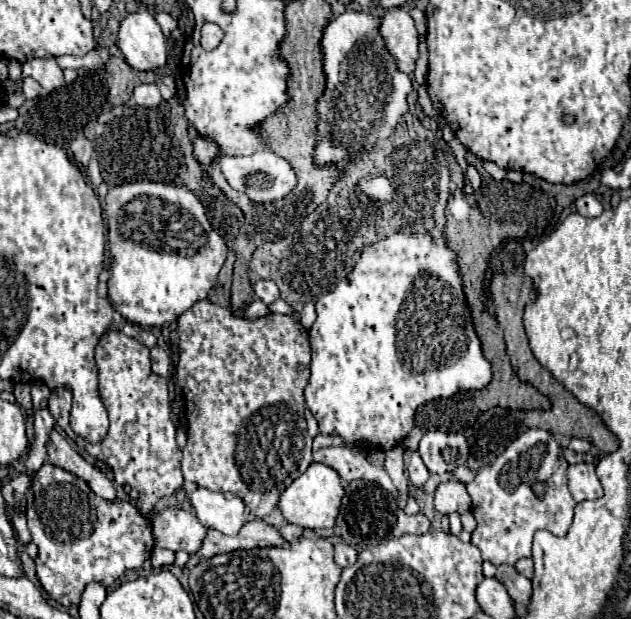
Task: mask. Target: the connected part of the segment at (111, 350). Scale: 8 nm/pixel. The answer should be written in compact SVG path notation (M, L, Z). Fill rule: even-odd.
M106 332L96 346L96 362L98 362L98 394L108 410L110 428L102 442L92 444L80 436L76 436L70 428L70 408L72 408L72 392L64 386L52 388L48 398L48 408L56 418L58 426L92 458L108 464L114 474L114 482L118 486L130 484L138 490L140 498L136 508L148 516L154 504L174 494L184 478L180 470L182 450L176 444L176 426L170 418L170 396L168 382L162 376L156 376L150 370L150 350L140 344L136 338L130 338L122 332Z

